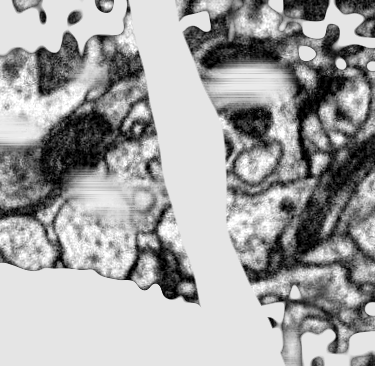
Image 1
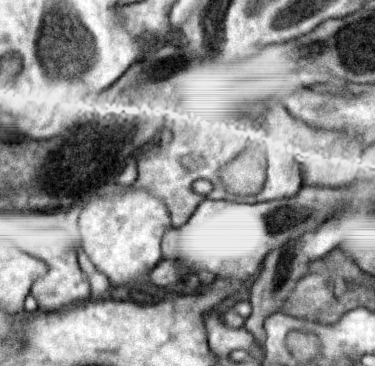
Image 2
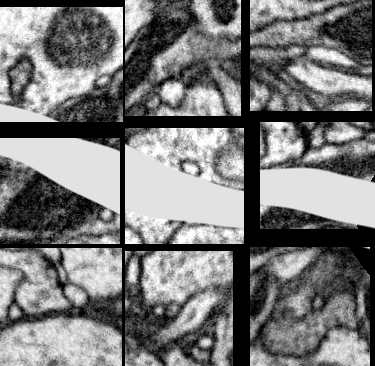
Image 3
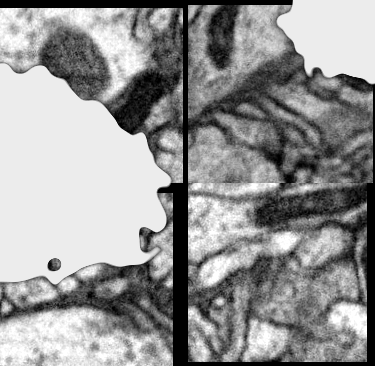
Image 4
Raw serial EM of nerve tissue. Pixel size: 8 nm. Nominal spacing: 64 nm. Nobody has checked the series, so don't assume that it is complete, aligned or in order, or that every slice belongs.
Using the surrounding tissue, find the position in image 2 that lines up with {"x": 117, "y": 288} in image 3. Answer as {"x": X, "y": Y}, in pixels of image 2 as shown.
{"x": 137, "y": 263}

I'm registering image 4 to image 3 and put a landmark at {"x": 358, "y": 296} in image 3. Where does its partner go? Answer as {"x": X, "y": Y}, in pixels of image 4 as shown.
{"x": 359, "y": 269}

